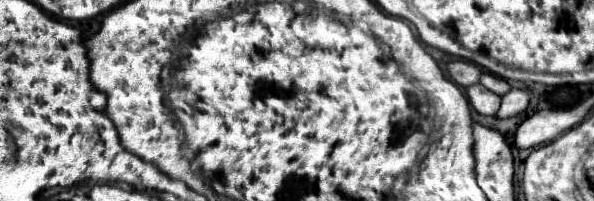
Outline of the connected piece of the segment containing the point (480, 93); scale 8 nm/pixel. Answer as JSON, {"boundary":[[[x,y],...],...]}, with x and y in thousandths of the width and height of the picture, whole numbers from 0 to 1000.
{"boundary":[[[810,418],[786,438],[786,498],[806,567],[820,567],[820,577],[833,577],[840,547],[840,507],[843,507],[843,488],[837,468],[823,458]]]}

